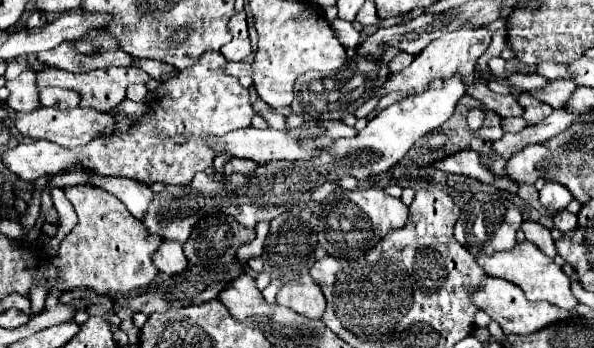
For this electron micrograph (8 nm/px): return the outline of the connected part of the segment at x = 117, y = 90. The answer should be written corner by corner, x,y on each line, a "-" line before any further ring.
57,68
37,72
37,84
41,88
43,86
59,86
59,88
77,90
81,94
79,106
95,108
99,112
113,110
125,98
125,90
127,90
129,84
139,84
139,82
145,84
147,80
149,80
149,74
145,74
141,68
105,68
105,70
89,72
89,74
69,74
65,70
57,70

